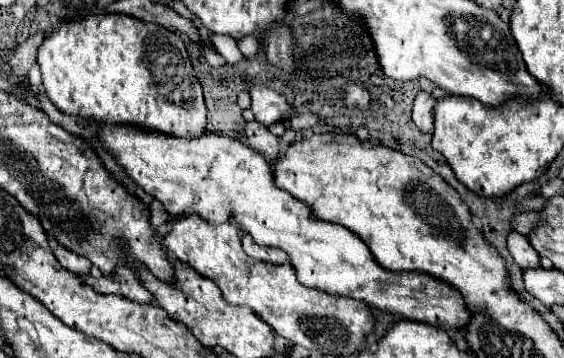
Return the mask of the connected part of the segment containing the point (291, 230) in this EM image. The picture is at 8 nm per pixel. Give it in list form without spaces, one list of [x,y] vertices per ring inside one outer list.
[[[84,121],[86,125],[94,125],[100,131],[100,139],[104,147],[116,157],[116,161],[126,169],[126,173],[154,199],[158,199],[170,215],[198,215],[206,219],[210,225],[220,223],[236,223],[244,233],[254,237],[258,245],[276,247],[288,253],[288,261],[296,271],[298,283],[304,287],[314,287],[326,291],[330,295],[342,295],[356,301],[364,301],[384,313],[400,313],[404,319],[422,321],[434,327],[458,327],[462,329],[470,321],[470,311],[466,309],[464,299],[446,283],[424,275],[424,273],[392,273],[382,269],[364,241],[348,231],[346,227],[314,219],[312,211],[306,203],[294,199],[288,191],[276,187],[274,183],[274,169],[262,155],[258,155],[248,145],[240,143],[238,139],[230,139],[224,135],[206,133],[202,139],[170,139],[168,135],[154,135],[152,131],[138,131],[138,127],[118,129],[110,127],[110,123],[92,123]]]

